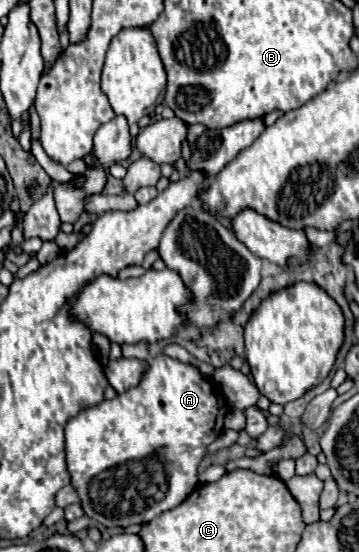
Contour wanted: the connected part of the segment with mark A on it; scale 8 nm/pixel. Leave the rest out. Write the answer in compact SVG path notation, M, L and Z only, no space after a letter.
M157 354L155 358L149 360L147 364L147 372L145 376L141 378L141 382L133 388L129 388L127 392L123 394L117 394L113 400L103 400L101 404L93 406L93 408L87 408L87 410L81 410L75 418L71 418L65 426L65 442L67 442L67 468L69 468L69 474L71 474L71 484L77 488L79 492L79 498L81 498L81 504L83 504L83 510L89 518L97 520L99 524L103 526L121 526L121 528L127 528L131 524L141 524L141 522L149 522L153 520L155 516L159 516L161 512L167 512L171 508L175 508L177 504L181 504L195 488L197 488L197 468L199 468L199 462L203 460L205 452L207 452L207 444L211 444L221 432L223 432L223 418L225 414L229 412L229 406L215 394L219 392L217 386L205 378L197 366L193 364L183 364L175 358L169 358L165 354Z

